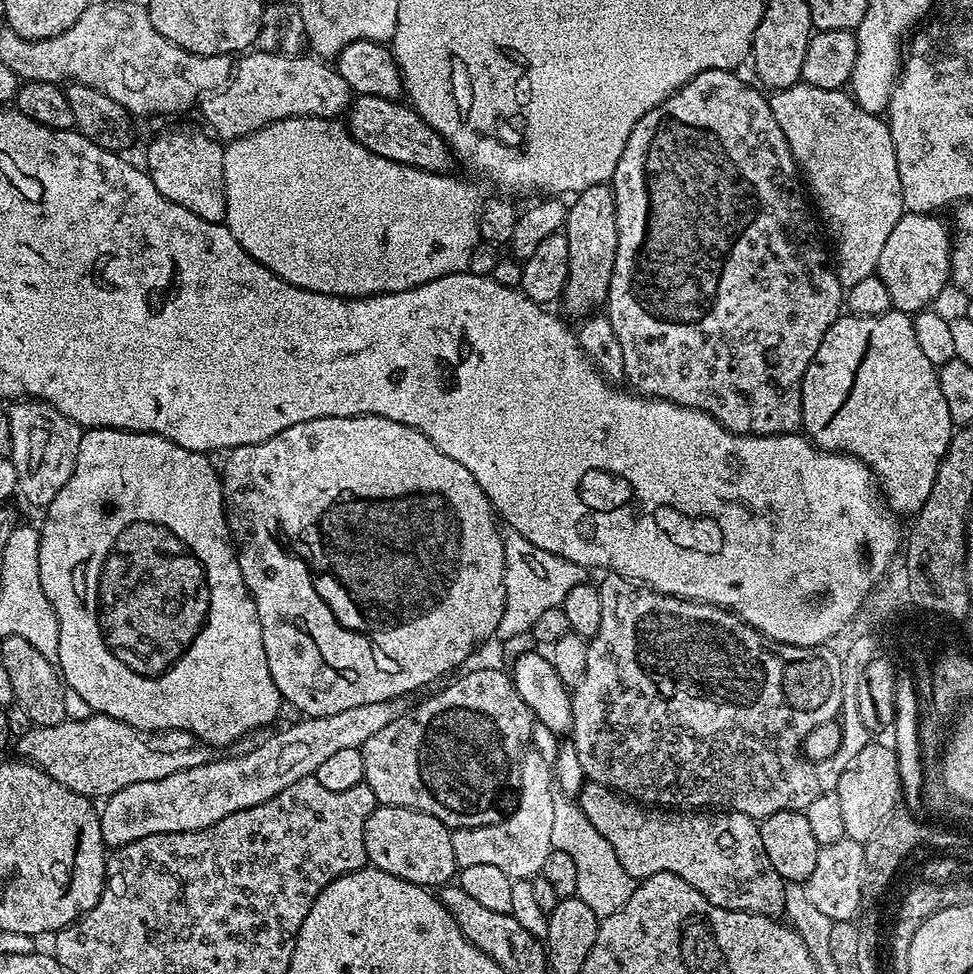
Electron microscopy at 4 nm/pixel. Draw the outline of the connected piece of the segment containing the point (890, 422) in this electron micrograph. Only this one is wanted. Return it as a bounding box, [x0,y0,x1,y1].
[800,311,954,514]

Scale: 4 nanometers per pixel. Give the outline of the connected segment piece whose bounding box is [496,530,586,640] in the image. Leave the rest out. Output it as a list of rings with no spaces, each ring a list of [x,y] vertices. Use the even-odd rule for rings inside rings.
[[[508,530],[503,533],[503,537],[506,606],[502,622],[498,622],[496,636],[499,639],[512,640],[515,636],[527,637],[532,631],[534,622],[538,622],[539,616],[544,611],[561,607],[566,594],[570,594],[574,586],[585,583],[586,572],[574,562],[558,554],[550,554],[550,550],[534,546],[534,542],[526,542],[522,534]]]

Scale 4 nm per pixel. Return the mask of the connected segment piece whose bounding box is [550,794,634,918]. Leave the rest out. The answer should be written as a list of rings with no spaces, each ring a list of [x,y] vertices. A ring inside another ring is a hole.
[[[557,794],[554,798],[554,827],[550,842],[553,848],[566,850],[566,854],[574,858],[574,867],[578,870],[576,895],[586,902],[586,906],[590,906],[590,910],[594,910],[596,916],[603,918],[614,914],[630,898],[634,878],[622,870],[622,862],[618,862],[618,854],[614,854],[614,846],[610,846],[610,842],[606,842],[594,826],[590,826],[575,799],[563,794]]]

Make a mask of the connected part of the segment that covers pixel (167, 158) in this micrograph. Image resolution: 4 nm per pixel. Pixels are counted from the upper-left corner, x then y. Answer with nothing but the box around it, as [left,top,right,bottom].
[146,128,226,224]

